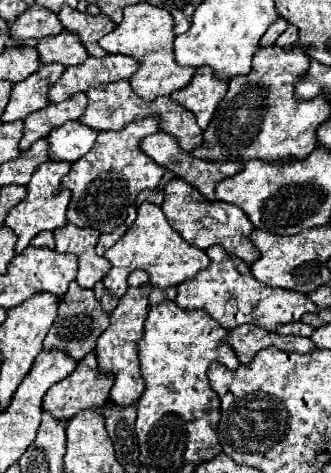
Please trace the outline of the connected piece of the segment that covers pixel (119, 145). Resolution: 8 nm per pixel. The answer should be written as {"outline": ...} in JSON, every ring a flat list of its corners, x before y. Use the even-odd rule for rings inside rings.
{"outline":[[142,118,126,124,122,130,98,134,92,150,76,160,70,172,62,178,62,186,72,192,72,200,66,210,70,224,78,228,96,228,100,232,112,232,124,224,128,208,134,204,136,196,142,190,154,190,166,172,166,168,156,164,140,150,140,140,156,130,156,118]]}

